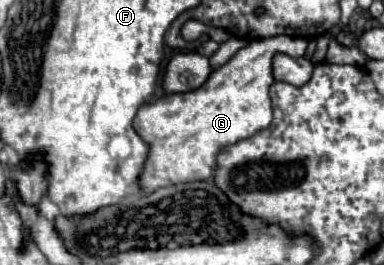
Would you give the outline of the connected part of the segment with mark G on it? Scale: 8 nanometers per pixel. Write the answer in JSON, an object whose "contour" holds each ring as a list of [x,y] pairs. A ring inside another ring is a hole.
{"contour":[[[274,36],[254,40],[238,50],[224,66],[212,70],[206,84],[184,94],[166,94],[142,104],[134,116],[134,130],[150,146],[142,176],[138,178],[142,194],[150,194],[170,184],[206,180],[214,176],[220,148],[250,138],[272,122],[272,104],[268,88],[272,86],[272,58],[282,52],[302,56],[308,42],[304,38]]]}

